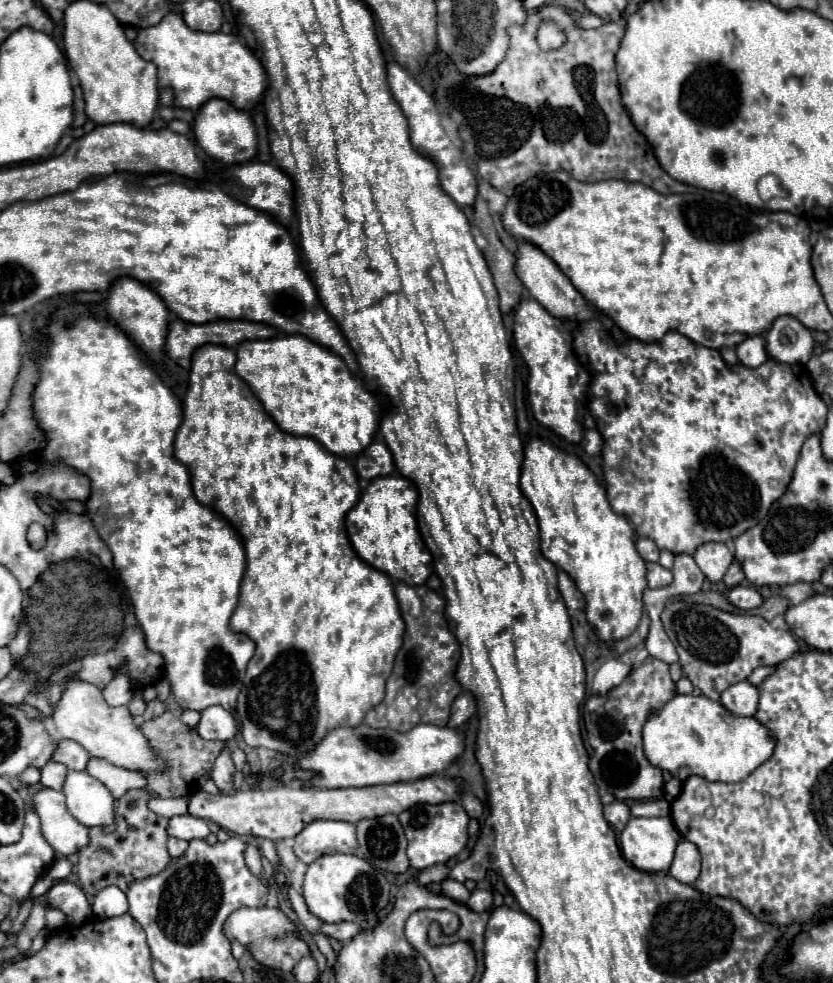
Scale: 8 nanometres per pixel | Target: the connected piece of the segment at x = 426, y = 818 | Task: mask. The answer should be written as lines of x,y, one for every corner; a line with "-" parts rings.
460,802
444,804
416,804
402,814
398,820
408,838
408,858
414,870
424,870
434,864
444,864
450,858
458,856
460,850
468,844
468,814

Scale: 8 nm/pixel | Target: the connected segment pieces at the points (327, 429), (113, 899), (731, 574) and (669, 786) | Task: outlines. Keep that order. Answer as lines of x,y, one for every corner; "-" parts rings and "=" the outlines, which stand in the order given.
296,334
244,342
236,354
236,374
250,384
284,432
314,438
334,456
356,456
372,444
382,420
382,402
332,350
=
108,886
104,890
100,890
94,896
94,904
92,910
98,918
112,918
112,916
120,916
124,912
128,912
128,900
126,894
116,888
116,886
=
734,562
734,564
728,568
728,572
724,574
724,580
722,580
722,582
724,582
728,588
734,588
734,586
738,586
742,580
744,580
744,572
742,572
740,564
=
670,778
670,780
666,782
666,786
664,786
664,798
666,798
668,802
672,802
672,800
680,794
680,788
682,788
682,782
676,780
676,778

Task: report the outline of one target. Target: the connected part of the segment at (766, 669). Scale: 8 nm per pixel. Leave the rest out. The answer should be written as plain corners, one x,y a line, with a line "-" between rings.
762,666
762,668
756,668
750,676
748,676
748,682
750,684
754,684
754,686
760,686
772,672
774,672
776,668
772,668
772,666

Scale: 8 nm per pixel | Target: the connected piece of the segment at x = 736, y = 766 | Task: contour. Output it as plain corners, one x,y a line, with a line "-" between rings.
676,694
644,726
644,752
652,766
686,780
696,774
716,782
740,782
774,754
776,740
754,716
736,716
706,696

